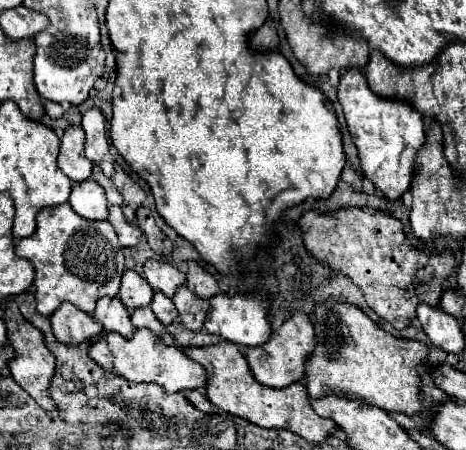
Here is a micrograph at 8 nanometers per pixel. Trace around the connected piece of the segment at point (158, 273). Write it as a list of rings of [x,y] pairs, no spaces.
[[[150,259],[144,263],[144,277],[154,291],[162,291],[166,297],[172,297],[174,291],[186,281],[186,275],[172,263],[158,259]]]

